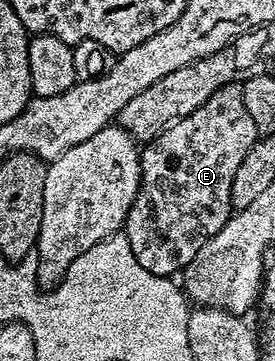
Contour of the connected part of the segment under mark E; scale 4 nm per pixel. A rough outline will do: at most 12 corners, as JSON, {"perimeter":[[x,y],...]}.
{"perimeter":[[244,85],[143,145],[122,232],[175,277],[234,211]]}

